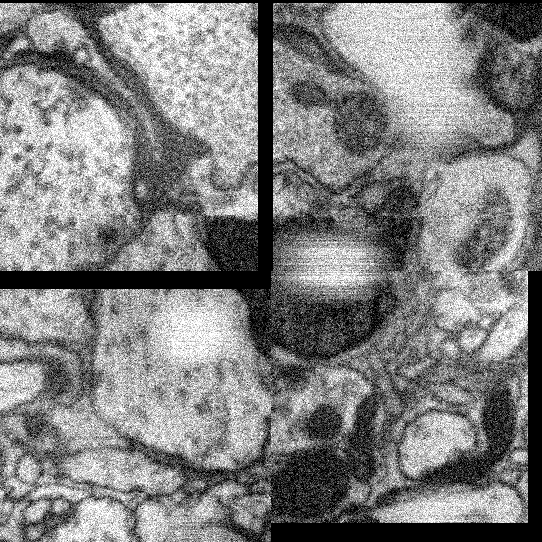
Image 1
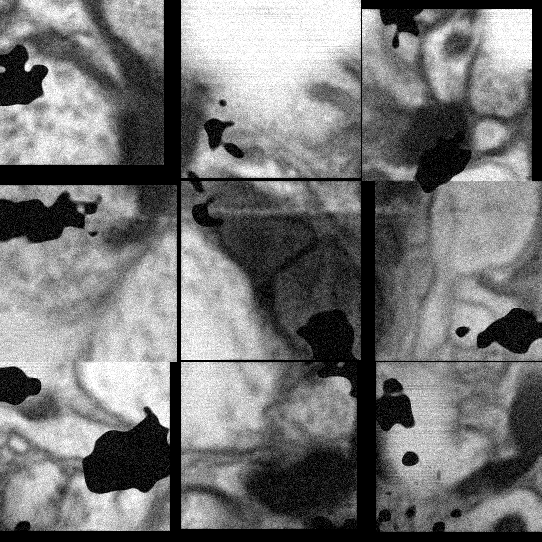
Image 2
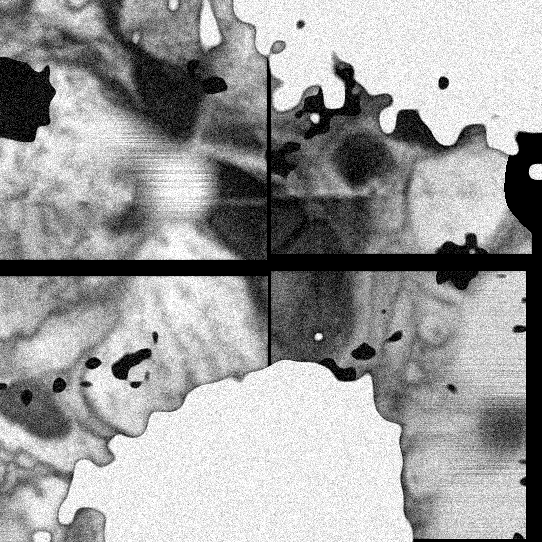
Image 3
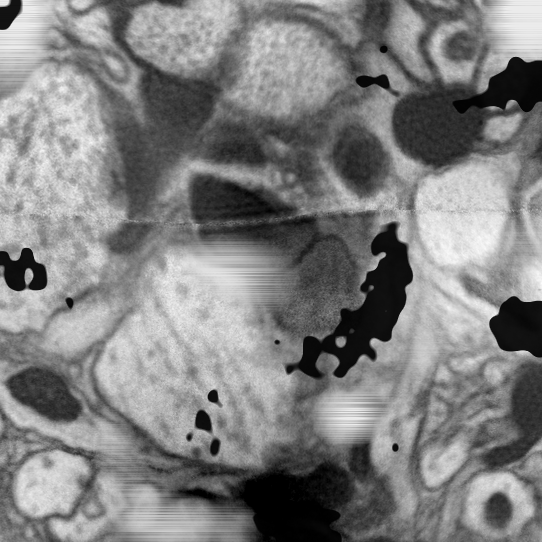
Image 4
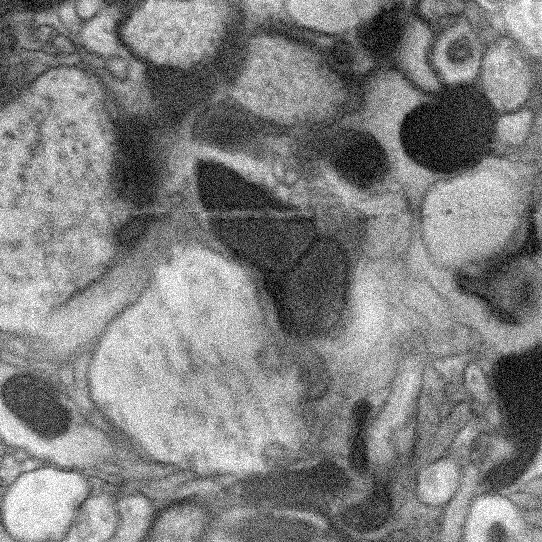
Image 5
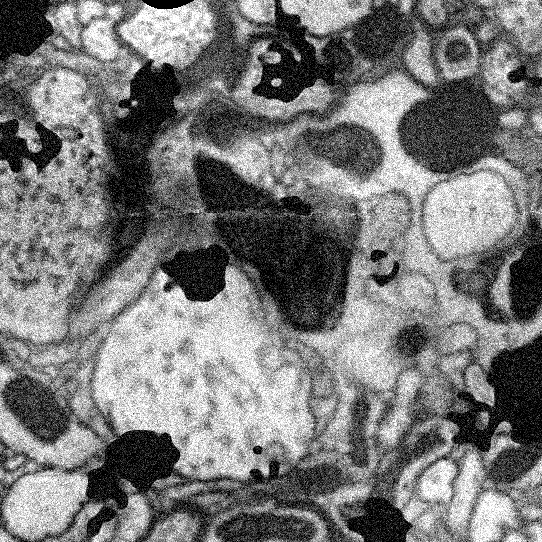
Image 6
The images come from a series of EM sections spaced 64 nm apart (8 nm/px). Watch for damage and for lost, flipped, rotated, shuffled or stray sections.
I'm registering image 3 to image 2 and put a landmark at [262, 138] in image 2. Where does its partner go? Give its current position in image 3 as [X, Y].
[258, 129]

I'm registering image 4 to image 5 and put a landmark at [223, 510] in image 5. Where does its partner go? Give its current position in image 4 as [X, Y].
[228, 508]

